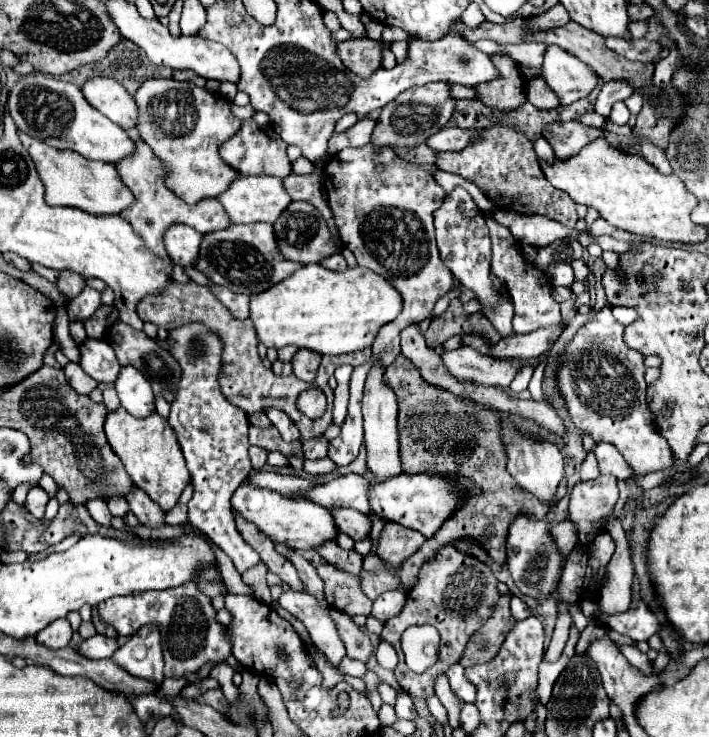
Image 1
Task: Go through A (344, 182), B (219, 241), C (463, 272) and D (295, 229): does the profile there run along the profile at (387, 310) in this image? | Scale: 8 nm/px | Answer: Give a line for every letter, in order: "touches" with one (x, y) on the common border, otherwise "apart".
A: touches (394, 288)
B: touches (276, 283)
C: apart
D: touches (311, 263)

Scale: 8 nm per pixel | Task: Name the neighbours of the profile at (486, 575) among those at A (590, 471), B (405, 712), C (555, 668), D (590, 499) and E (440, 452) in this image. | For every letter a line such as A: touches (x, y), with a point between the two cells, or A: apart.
A: apart
B: touches (408, 693)
C: apart
D: apart
E: touches (428, 560)

